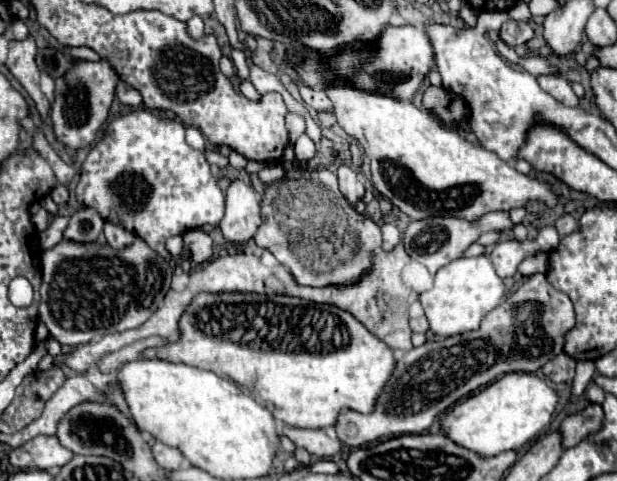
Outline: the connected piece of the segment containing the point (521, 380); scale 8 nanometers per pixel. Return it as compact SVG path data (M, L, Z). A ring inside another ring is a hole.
M507 373L489 387L455 405L451 413L445 415L443 429L457 445L483 457L517 451L549 427L557 401L557 393L537 373Z

